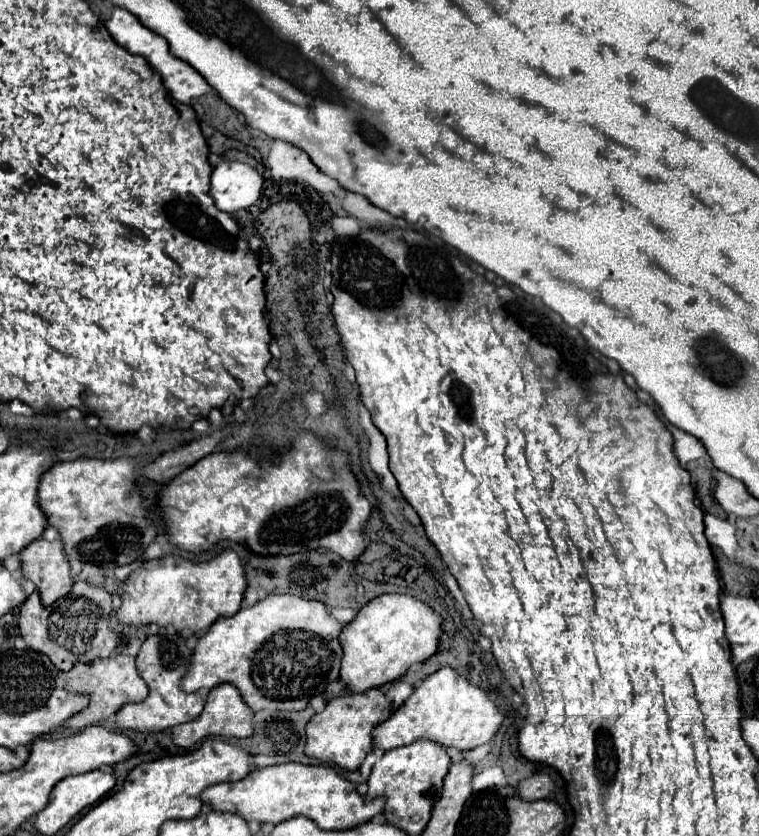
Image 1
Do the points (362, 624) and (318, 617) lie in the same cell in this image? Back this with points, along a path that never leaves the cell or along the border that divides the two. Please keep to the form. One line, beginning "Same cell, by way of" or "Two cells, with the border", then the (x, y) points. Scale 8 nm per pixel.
Two cells, with the border (338, 679), (342, 659), (342, 649), (339, 637), (344, 626)

